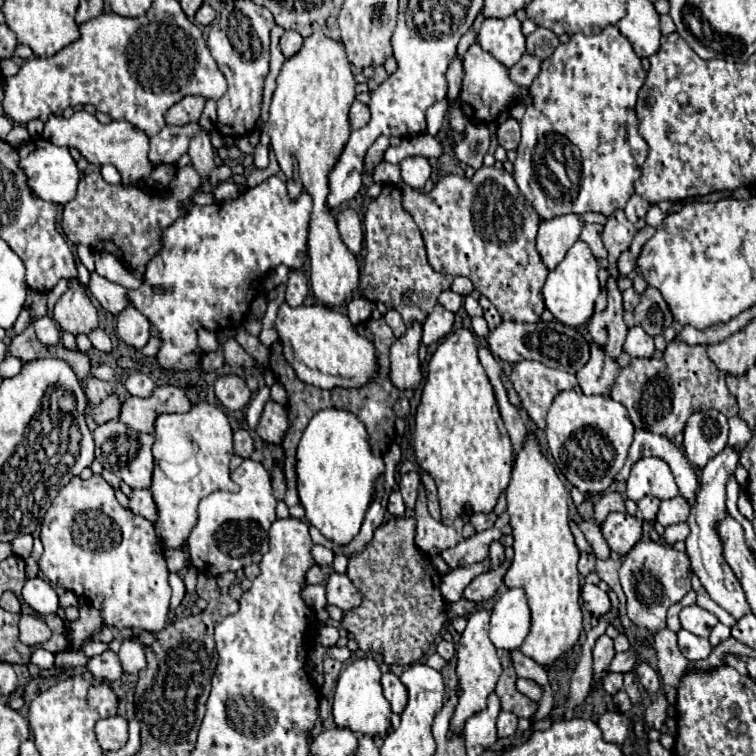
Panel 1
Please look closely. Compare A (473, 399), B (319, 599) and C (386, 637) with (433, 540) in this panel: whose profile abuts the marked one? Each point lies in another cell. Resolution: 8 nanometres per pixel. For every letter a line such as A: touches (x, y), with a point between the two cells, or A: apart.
A: touches (450, 523)
B: apart
C: touches (415, 542)

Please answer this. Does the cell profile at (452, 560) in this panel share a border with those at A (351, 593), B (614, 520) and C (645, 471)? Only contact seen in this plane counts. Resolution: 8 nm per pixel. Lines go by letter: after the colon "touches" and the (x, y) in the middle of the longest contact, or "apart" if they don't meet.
A: apart
B: apart
C: apart

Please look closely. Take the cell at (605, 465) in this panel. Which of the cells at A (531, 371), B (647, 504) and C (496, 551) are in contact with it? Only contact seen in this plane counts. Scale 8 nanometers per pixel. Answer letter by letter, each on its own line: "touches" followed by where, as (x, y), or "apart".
A: touches (551, 404)
B: apart
C: apart

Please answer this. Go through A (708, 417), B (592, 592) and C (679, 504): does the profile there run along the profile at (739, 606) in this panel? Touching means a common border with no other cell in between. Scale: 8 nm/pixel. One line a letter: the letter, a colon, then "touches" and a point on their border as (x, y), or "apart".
A: touches (711, 458)
B: apart
C: touches (688, 513)

